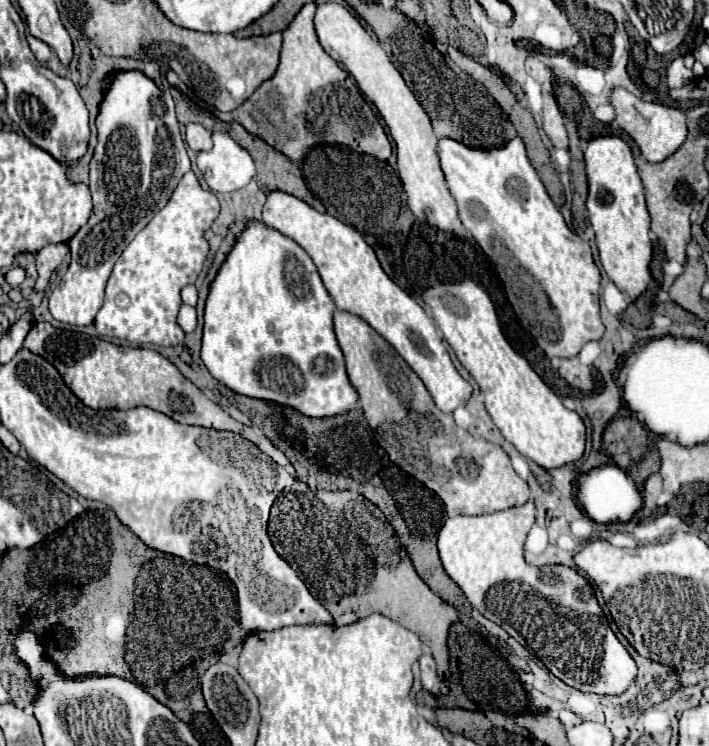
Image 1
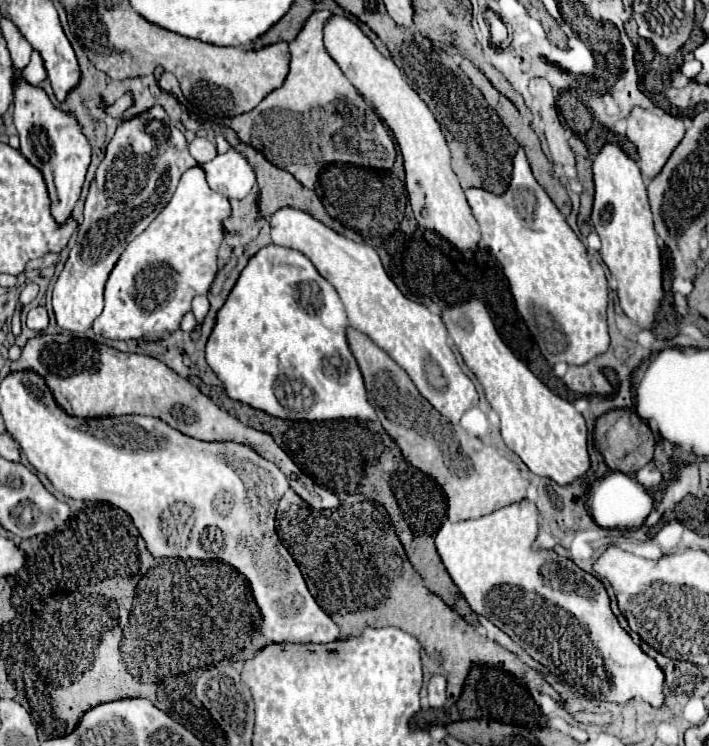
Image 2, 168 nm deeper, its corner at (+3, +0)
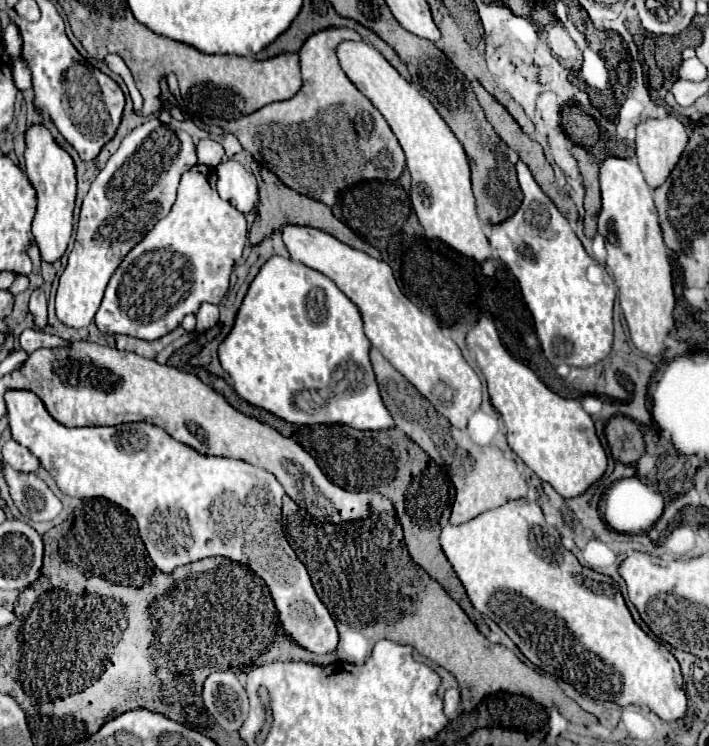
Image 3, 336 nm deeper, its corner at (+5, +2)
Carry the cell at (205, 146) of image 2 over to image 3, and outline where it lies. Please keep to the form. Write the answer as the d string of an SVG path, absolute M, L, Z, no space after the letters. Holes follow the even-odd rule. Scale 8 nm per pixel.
M202 139L198 143L198 147L196 147L196 153L198 153L198 161L200 163L204 163L208 167L216 167L222 161L222 157L224 157L226 151L224 151L224 147L218 141L214 141L214 139Z

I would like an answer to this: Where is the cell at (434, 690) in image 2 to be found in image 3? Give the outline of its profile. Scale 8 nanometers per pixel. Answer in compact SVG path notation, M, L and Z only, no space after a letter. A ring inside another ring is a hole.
M448 689L444 695L444 711L450 719L456 719L462 715L460 709L460 691L458 689Z

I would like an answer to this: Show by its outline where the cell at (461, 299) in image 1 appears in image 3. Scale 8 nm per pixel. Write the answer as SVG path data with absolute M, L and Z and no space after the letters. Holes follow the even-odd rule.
M480 317L466 337L468 349L476 355L476 363L488 383L494 409L502 415L508 431L508 445L516 455L546 483L550 483L564 499L580 497L608 469L606 451L596 435L592 417L578 399L564 399L550 391L538 375L524 363L510 357L504 349L491 319Z

